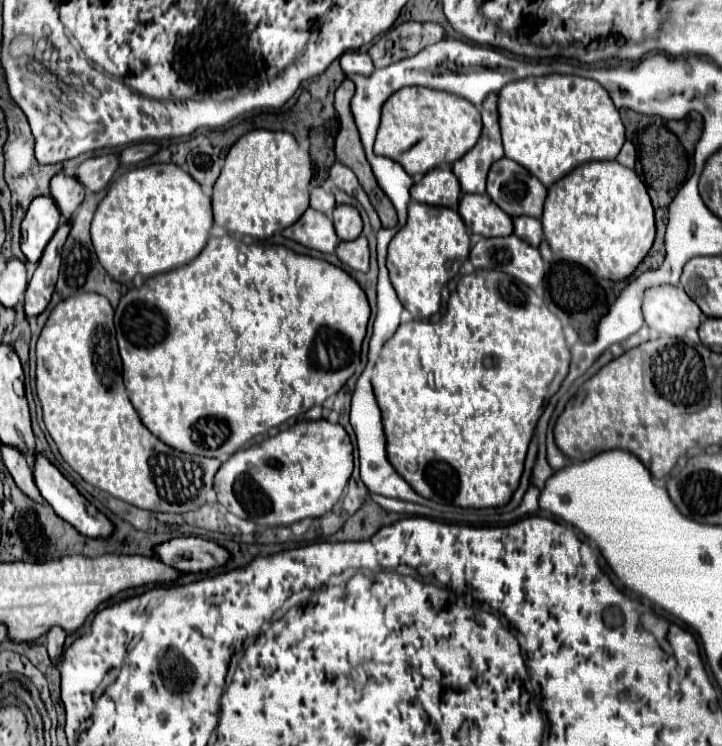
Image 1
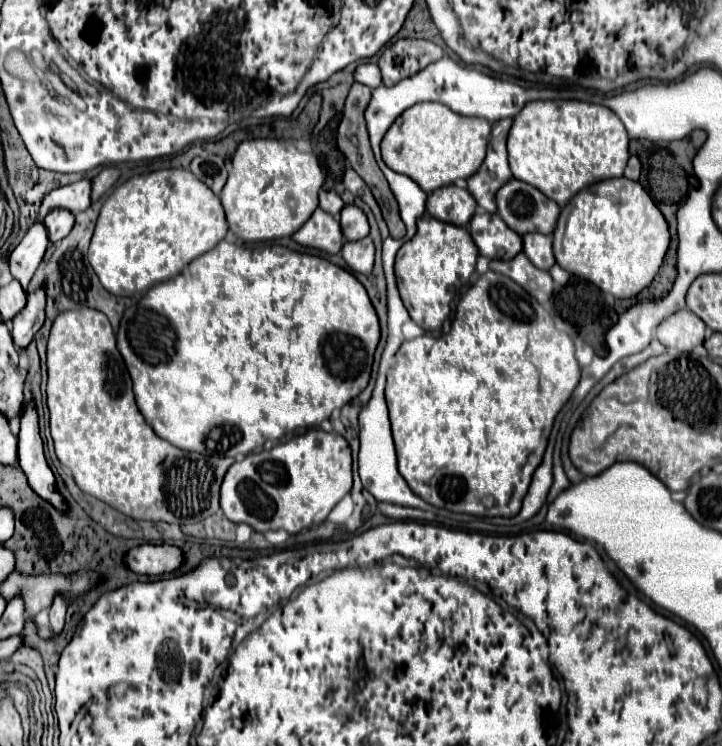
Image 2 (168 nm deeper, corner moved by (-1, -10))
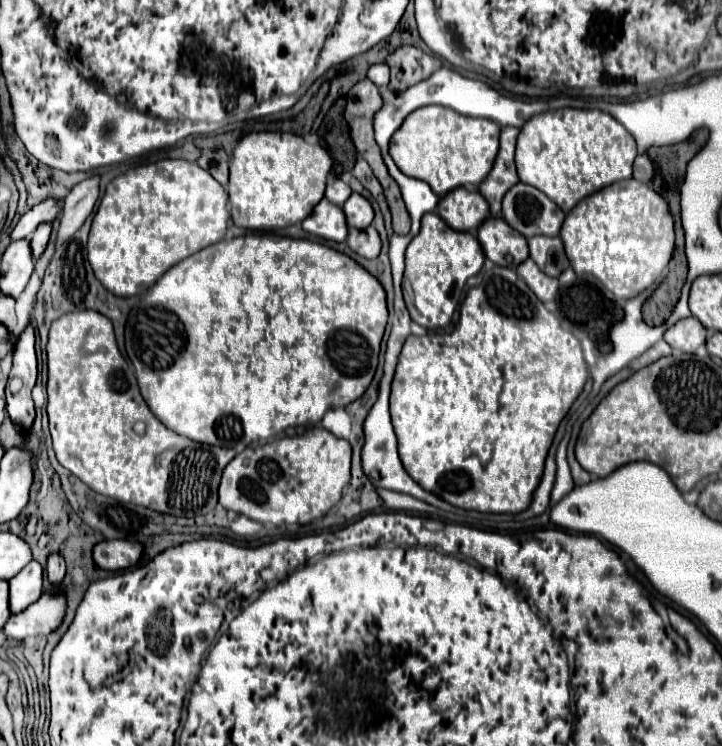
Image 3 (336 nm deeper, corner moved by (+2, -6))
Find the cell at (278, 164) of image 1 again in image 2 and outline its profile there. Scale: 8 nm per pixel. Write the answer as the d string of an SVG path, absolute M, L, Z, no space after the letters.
M254 138L244 140L234 158L232 172L220 194L230 230L242 242L266 242L292 236L318 206L318 190L324 172L314 154L296 150L286 140Z

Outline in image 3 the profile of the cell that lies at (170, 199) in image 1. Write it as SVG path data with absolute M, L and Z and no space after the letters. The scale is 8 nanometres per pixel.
M159 160L155 164L147 164L147 166L139 166L139 168L131 168L129 172L117 176L115 180L111 180L107 184L107 190L105 190L105 196L93 216L93 224L91 224L91 232L89 232L89 262L91 262L91 268L97 276L97 280L109 290L113 292L115 296L135 296L139 294L141 290L151 288L171 266L179 264L183 258L211 246L211 244L217 244L219 240L223 240L225 236L225 230L227 230L227 220L229 220L229 208L227 208L227 192L225 188L215 180L211 178L205 170L201 170L201 166L197 166L197 162L189 162L189 160Z

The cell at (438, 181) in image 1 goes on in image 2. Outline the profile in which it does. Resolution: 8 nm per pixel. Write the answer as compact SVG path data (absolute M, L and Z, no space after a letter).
M456 184L442 186L428 194L426 210L442 222L452 222L456 226L466 226L476 212L476 200L466 188Z

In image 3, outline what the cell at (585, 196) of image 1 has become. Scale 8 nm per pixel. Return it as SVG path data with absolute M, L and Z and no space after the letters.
M621 180L615 182L585 200L581 200L565 218L561 228L561 238L565 244L565 252L571 260L571 268L575 270L577 284L587 282L597 287L604 296L613 301L620 302L635 298L643 290L647 290L667 268L673 246L675 246L675 230L673 218L669 214L667 202L649 186L637 180Z

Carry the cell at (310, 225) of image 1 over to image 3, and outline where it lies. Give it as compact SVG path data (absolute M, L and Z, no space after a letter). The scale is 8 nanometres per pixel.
M323 198L309 218L303 220L303 230L309 234L315 234L325 240L335 240L335 242L345 242L347 238L347 222L345 214L339 206L331 204L327 198Z

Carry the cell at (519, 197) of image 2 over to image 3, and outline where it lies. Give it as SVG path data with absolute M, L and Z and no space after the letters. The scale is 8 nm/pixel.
M519 182L503 198L503 218L525 238L531 238L537 234L557 236L565 214L541 190Z

